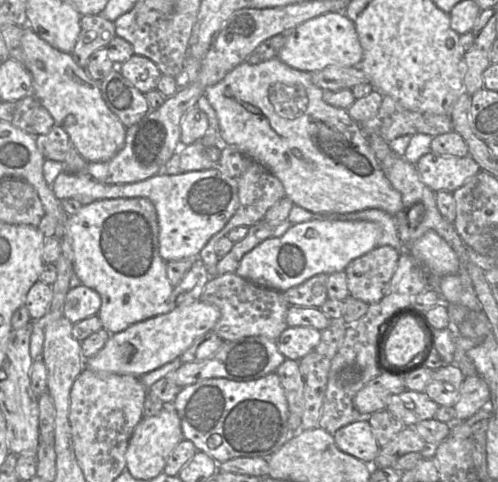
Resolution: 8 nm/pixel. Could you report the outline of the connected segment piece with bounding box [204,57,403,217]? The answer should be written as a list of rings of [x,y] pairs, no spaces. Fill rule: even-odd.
[[[277,57],[262,61],[256,65],[244,61],[230,71],[220,82],[208,87],[204,95],[216,112],[222,144],[234,147],[245,156],[263,165],[281,181],[285,196],[288,197],[294,205],[300,206],[313,213],[349,213],[376,208],[389,213],[393,217],[402,209],[402,196],[386,178],[380,163],[376,159],[368,143],[367,135],[363,133],[359,123],[349,116],[347,110],[333,107],[324,102],[322,98],[323,90],[312,82],[311,73],[291,68]]]

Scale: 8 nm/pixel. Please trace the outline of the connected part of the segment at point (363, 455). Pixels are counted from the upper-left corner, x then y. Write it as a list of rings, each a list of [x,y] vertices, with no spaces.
[[[367,418],[343,426],[333,436],[341,451],[369,465],[374,463],[380,451],[380,446]]]

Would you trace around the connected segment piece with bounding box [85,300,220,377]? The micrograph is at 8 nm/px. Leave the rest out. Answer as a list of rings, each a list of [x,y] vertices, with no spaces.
[[[202,300],[177,306],[167,314],[135,323],[119,333],[112,334],[104,347],[86,360],[85,368],[96,373],[141,377],[179,359],[196,339],[213,330],[219,318],[218,307]]]

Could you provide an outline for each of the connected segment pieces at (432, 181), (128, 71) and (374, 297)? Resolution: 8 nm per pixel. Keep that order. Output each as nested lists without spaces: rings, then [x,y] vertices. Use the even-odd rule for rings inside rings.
[[[433,152],[423,155],[415,166],[423,183],[434,192],[453,193],[481,171],[480,166],[469,155],[456,157]]]
[[[137,54],[117,65],[117,68],[123,77],[143,94],[157,89],[158,81],[162,75],[154,62]]]
[[[392,246],[375,247],[345,268],[349,295],[368,304],[382,299],[395,272],[400,253]]]

